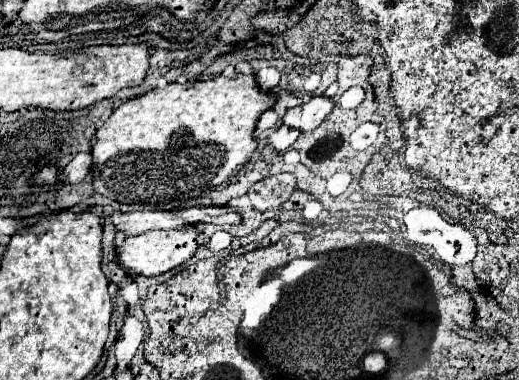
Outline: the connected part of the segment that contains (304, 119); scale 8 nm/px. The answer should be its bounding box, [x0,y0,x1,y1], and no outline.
[284,97,334,131]

